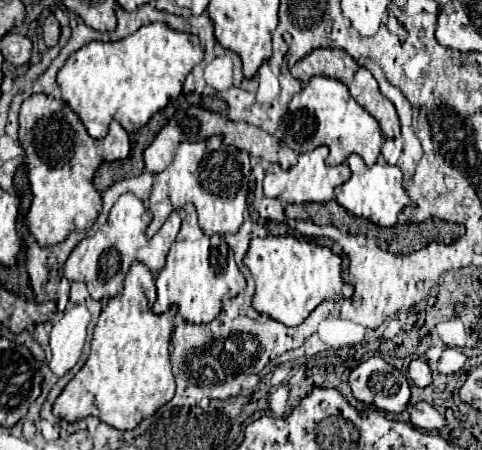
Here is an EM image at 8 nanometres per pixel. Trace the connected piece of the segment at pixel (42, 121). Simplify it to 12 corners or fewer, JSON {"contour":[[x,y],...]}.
{"contour":[[62,100],[20,110],[40,246],[90,228],[100,210],[94,140]]}

